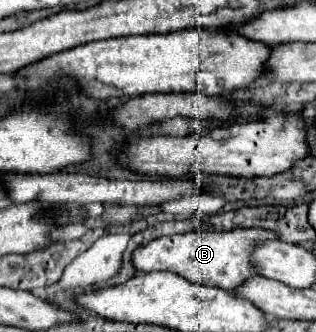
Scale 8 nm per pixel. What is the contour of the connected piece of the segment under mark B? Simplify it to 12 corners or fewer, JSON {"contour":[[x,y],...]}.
{"contour":[[265,230],[187,232],[139,246],[137,272],[235,290]]}

